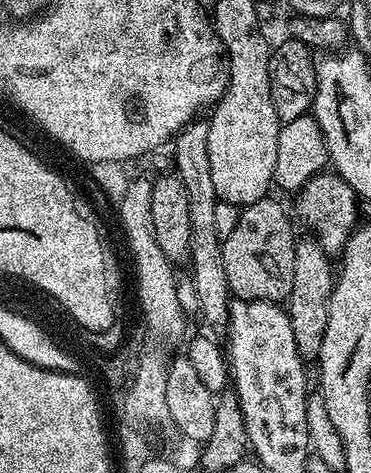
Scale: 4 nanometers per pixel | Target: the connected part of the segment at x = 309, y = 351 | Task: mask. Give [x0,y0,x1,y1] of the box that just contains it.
[286,238,334,358]

